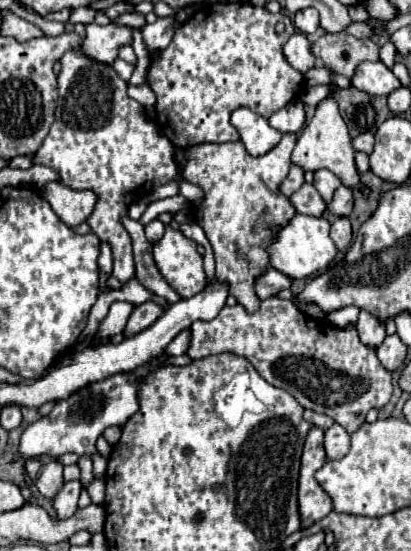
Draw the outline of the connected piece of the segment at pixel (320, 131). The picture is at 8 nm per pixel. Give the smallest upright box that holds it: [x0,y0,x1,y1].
[291,94,369,196]

